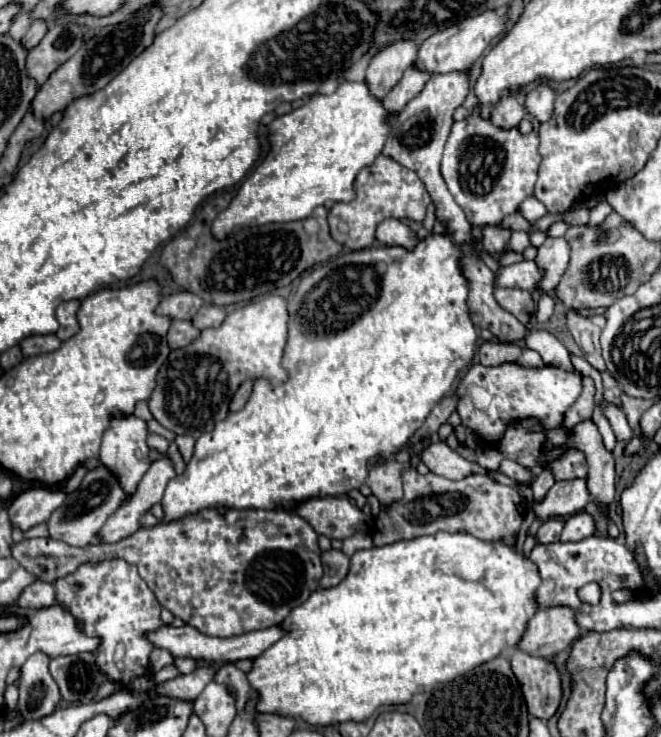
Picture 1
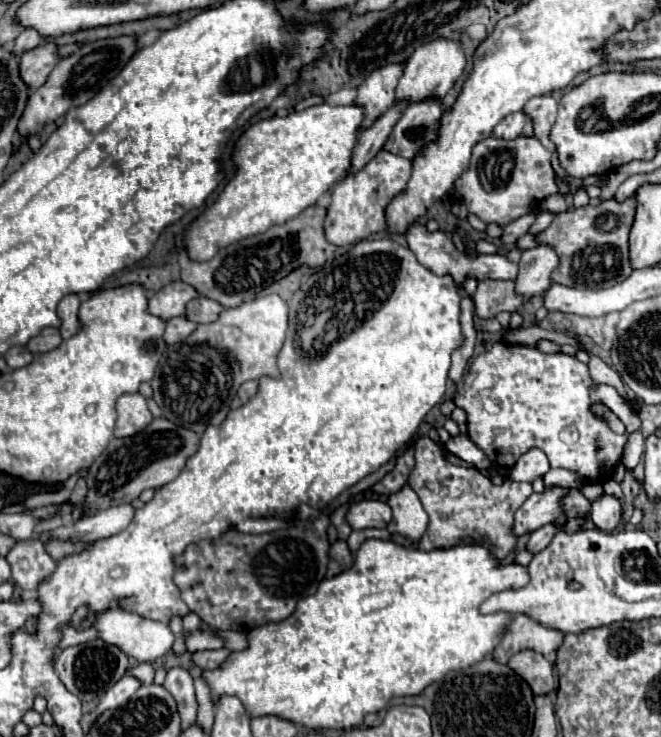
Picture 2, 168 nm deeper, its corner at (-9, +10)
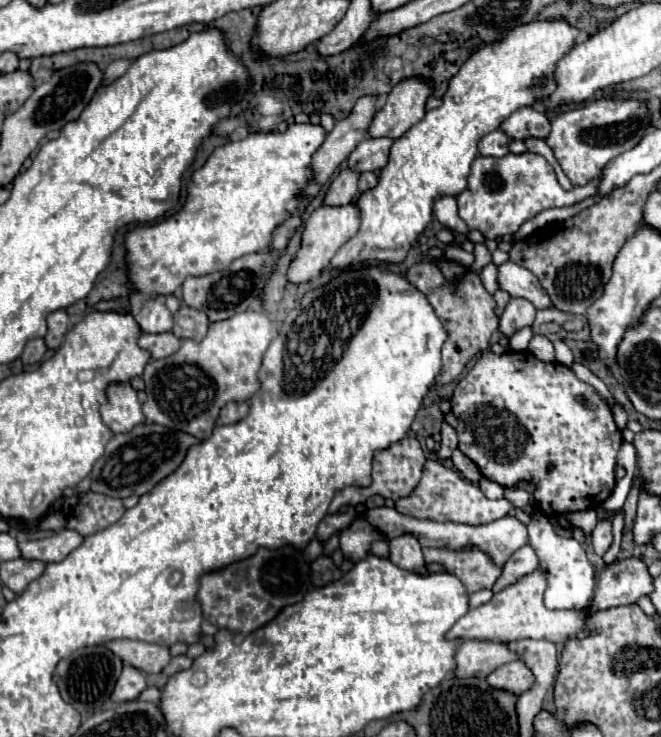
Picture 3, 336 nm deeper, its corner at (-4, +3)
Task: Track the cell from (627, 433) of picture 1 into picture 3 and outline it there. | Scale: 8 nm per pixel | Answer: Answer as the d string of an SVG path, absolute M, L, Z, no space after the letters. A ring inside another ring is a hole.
M506 351L496 355L484 353L466 377L456 385L452 395L452 413L458 417L458 447L470 457L484 477L512 487L526 479L536 485L536 507L548 517L558 517L572 511L596 509L612 493L616 477L616 455L622 445L622 433L614 423L612 409L604 397L588 383L580 381L574 371L562 363L544 363L528 351ZM576 395L584 395L590 407L576 401Z

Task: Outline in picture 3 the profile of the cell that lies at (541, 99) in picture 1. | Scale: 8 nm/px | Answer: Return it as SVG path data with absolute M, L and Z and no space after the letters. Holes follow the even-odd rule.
M522 107L520 111L514 111L500 129L512 139L546 139L550 133L550 119L536 107Z

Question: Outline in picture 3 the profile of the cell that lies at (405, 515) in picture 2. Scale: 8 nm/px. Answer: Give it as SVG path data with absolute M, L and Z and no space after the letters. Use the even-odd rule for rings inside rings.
M404 533L396 539L388 541L390 545L390 561L408 571L426 571L426 563L422 557L422 547L412 533Z

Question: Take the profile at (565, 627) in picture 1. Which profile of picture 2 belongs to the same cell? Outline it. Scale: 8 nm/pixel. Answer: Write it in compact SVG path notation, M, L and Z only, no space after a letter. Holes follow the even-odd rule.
M519 614L513 616L491 656L499 664L507 664L509 658L521 650L535 650L543 656L551 656L561 646L561 640L563 640L563 632L541 628L539 624L529 620L529 616Z

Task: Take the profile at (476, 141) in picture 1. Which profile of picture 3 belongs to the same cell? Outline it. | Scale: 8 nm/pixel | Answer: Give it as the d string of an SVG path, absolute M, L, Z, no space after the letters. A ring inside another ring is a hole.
M508 153L504 157L484 157L478 155L472 163L468 177L468 187L456 195L460 217L470 229L482 231L486 239L500 239L512 235L518 227L548 207L568 207L576 201L592 197L600 187L600 177L592 179L582 187L564 191L554 175L552 165L538 153Z

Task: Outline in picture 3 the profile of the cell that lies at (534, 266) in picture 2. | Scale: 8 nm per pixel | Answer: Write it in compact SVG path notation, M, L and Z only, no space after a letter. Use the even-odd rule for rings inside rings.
M512 297L500 317L500 331L510 337L512 333L516 333L518 329L532 325L534 323L534 315L536 309L532 307L532 303L528 303L528 299L520 299L520 297Z

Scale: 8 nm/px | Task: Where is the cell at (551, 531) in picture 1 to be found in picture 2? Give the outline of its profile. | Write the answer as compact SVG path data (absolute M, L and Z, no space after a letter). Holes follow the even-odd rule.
M547 524L547 526L541 526L539 530L535 530L531 536L529 536L529 542L527 542L527 550L531 554L537 554L541 552L543 548L549 546L549 542L553 540L553 536L557 534L559 526L557 524Z

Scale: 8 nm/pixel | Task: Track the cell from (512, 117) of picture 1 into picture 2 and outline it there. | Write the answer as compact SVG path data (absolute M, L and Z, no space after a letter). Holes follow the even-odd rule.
M515 112L505 116L505 120L501 120L501 124L497 124L497 128L493 130L493 138L503 138L503 140L513 140L521 134L523 124L525 124L527 116L523 112Z

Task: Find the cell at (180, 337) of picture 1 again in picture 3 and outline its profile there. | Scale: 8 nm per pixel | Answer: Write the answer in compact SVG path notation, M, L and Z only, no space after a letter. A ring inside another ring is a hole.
M170 331L156 333L156 335L144 333L138 341L138 345L142 349L148 349L154 359L164 359L164 357L172 355L174 351L180 349L180 343L182 343L182 339L176 339L176 335L172 335Z

